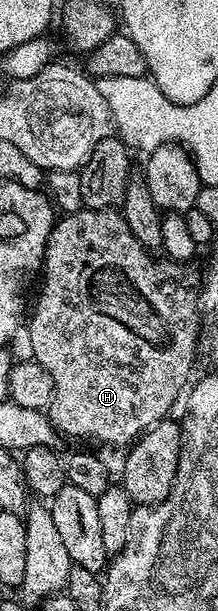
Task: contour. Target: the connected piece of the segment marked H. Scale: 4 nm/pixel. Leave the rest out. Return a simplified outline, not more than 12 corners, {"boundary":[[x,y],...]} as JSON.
{"boundary":[[117,209],[55,221],[29,311],[55,430],[187,389],[196,282]]}

